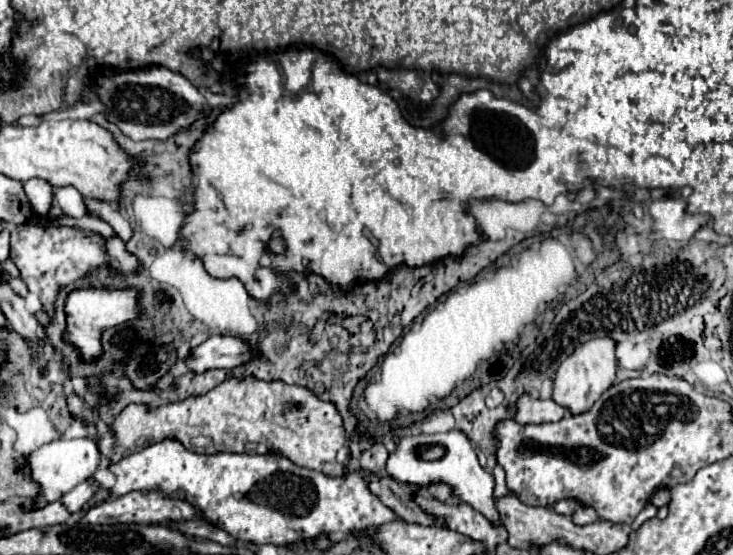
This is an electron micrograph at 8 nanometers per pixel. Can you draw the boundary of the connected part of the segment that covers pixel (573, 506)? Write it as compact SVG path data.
M563 499L563 501L557 501L553 505L553 511L559 513L559 515L565 515L565 517L571 517L573 511L577 511L581 505L575 501L575 499Z

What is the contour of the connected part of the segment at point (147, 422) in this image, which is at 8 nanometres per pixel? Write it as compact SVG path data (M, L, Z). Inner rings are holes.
M255 377L225 379L209 393L199 397L187 397L177 403L159 407L129 403L109 425L107 433L99 435L99 415L77 393L67 395L67 407L73 419L85 425L89 437L97 437L99 451L111 455L111 463L141 451L143 447L163 441L165 437L177 437L189 451L195 453L279 453L289 457L295 465L321 471L331 477L343 477L349 467L335 461L337 451L347 445L341 415L331 401L319 399L313 391L299 385L287 385L283 381L261 381Z

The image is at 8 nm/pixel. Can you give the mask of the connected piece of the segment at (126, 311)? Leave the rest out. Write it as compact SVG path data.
M87 289L87 291L73 291L67 297L65 311L67 311L65 339L81 351L85 361L91 361L101 355L101 333L107 327L115 327L133 319L139 311L139 305L135 301L135 291L131 289L117 289L117 291Z

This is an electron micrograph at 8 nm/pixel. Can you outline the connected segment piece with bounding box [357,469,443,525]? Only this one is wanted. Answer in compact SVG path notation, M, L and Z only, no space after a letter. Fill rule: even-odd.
M357 469L363 479L367 479L367 485L371 493L375 493L383 505L393 509L399 517L403 517L407 523L419 523L419 525L443 525L439 519L431 519L417 503L415 497L423 491L423 487L411 487L409 483L399 483L397 479L391 479L389 475L379 475L371 471Z

